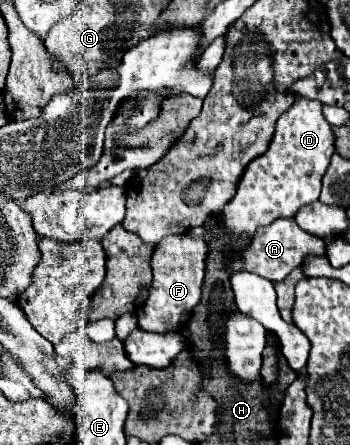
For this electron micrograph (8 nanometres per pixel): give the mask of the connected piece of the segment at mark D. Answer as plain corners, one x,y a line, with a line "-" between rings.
298,99
276,123
274,137
264,155
248,163
234,199
218,215
218,227
226,235
254,237
256,229
276,219
292,219
296,211
314,203
320,195
320,181
334,153
334,133
324,121
322,103

